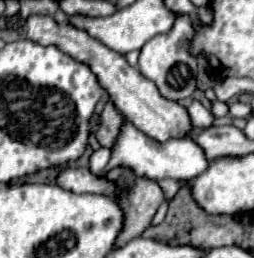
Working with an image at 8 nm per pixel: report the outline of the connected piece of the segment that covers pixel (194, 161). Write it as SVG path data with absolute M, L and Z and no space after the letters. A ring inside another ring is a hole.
M126 121L120 135L118 135L118 141L112 149L110 165L98 175L104 177L112 167L126 165L136 175L148 177L148 179L154 179L154 181L168 179L168 177L178 179L178 181L192 181L198 175L202 175L202 171L206 171L206 167L210 167L210 163L212 161L206 159L206 153L202 151L202 147L198 147L198 143L194 143L194 139L170 139L166 143L158 143L158 141L150 139L148 135L144 135L142 131L138 131L130 121Z

